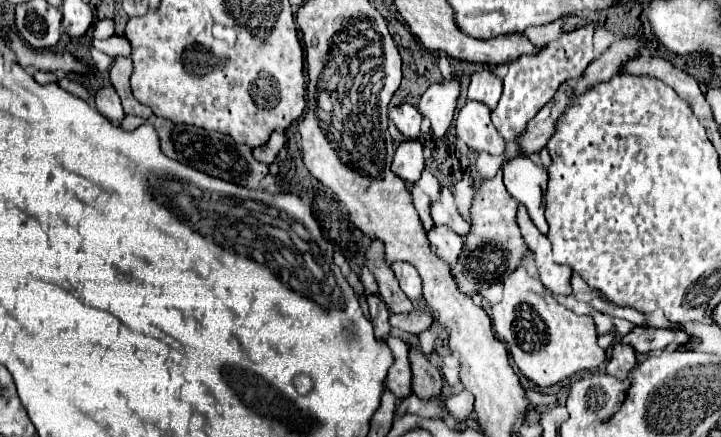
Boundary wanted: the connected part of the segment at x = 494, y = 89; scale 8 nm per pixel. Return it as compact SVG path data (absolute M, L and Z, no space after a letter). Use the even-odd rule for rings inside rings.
M488 69L472 73L472 81L468 87L468 99L476 99L486 103L490 109L496 109L496 103L502 95L502 81Z

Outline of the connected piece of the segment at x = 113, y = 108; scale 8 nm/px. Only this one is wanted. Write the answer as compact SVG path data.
M112 85L102 87L102 89L96 93L94 103L96 103L96 109L98 109L108 121L112 121L114 125L120 125L120 121L124 119L124 111L122 111L120 97L118 97L118 93L116 93L116 89L114 89Z

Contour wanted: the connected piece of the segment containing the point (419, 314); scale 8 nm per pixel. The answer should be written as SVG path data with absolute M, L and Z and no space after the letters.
M414 309L412 313L400 313L400 315L390 315L390 325L398 327L408 333L422 333L432 325L434 313L432 311L422 311Z

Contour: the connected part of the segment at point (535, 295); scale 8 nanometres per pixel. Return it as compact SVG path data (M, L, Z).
M524 255L524 263L520 263L520 267L516 267L516 271L512 275L508 275L508 279L504 279L504 299L500 303L492 305L492 327L498 333L498 337L508 345L518 369L530 381L534 381L538 387L550 387L550 385L556 385L556 383L572 377L578 371L586 371L586 369L592 371L598 365L606 363L608 355L596 343L598 333L596 333L594 319L590 315L576 315L574 311L560 305L552 297L552 293L540 283L540 279L536 279L528 273L526 263L528 263L528 255Z

